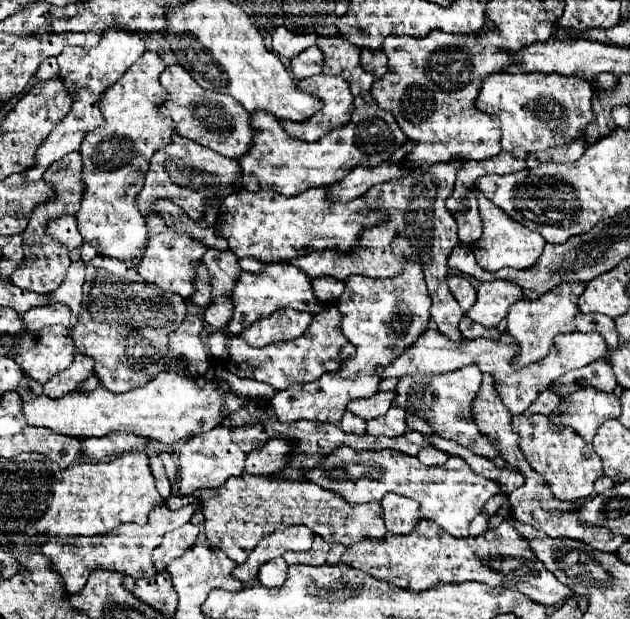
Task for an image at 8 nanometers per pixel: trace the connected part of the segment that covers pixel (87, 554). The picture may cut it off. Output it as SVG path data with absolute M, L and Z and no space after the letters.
M201 502L189 504L189 506L181 508L181 510L169 510L167 506L155 506L153 512L149 514L149 522L143 524L143 526L139 526L139 524L121 524L121 528L117 528L117 532L109 532L109 536L91 536L91 538L87 538L87 536L77 536L77 538L71 538L69 542L67 542L67 540L47 542L47 544L41 546L41 550L43 550L43 554L55 564L55 570L65 578L65 586L67 586L67 592L69 592L69 594L77 594L77 592L87 584L87 578L89 578L89 574L93 572L93 568L109 568L109 566L111 566L111 568L121 568L121 572L125 572L125 574L131 576L131 578L149 578L149 576L155 576L155 574L157 574L157 568L153 566L151 554L153 554L153 550L159 546L159 540L161 540L167 532L171 532L171 530L187 524L187 522L191 520L191 516L193 516L199 508L203 508Z

